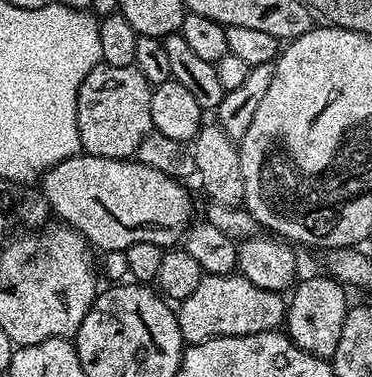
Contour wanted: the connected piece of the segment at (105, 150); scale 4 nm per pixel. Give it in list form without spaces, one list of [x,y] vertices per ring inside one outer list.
[[[98,63],[96,68],[85,77],[78,89],[77,98],[77,132],[79,147],[89,156],[110,159],[131,159],[145,136],[153,133],[151,92],[152,84],[144,79],[144,74],[137,66],[128,68],[113,67]]]

